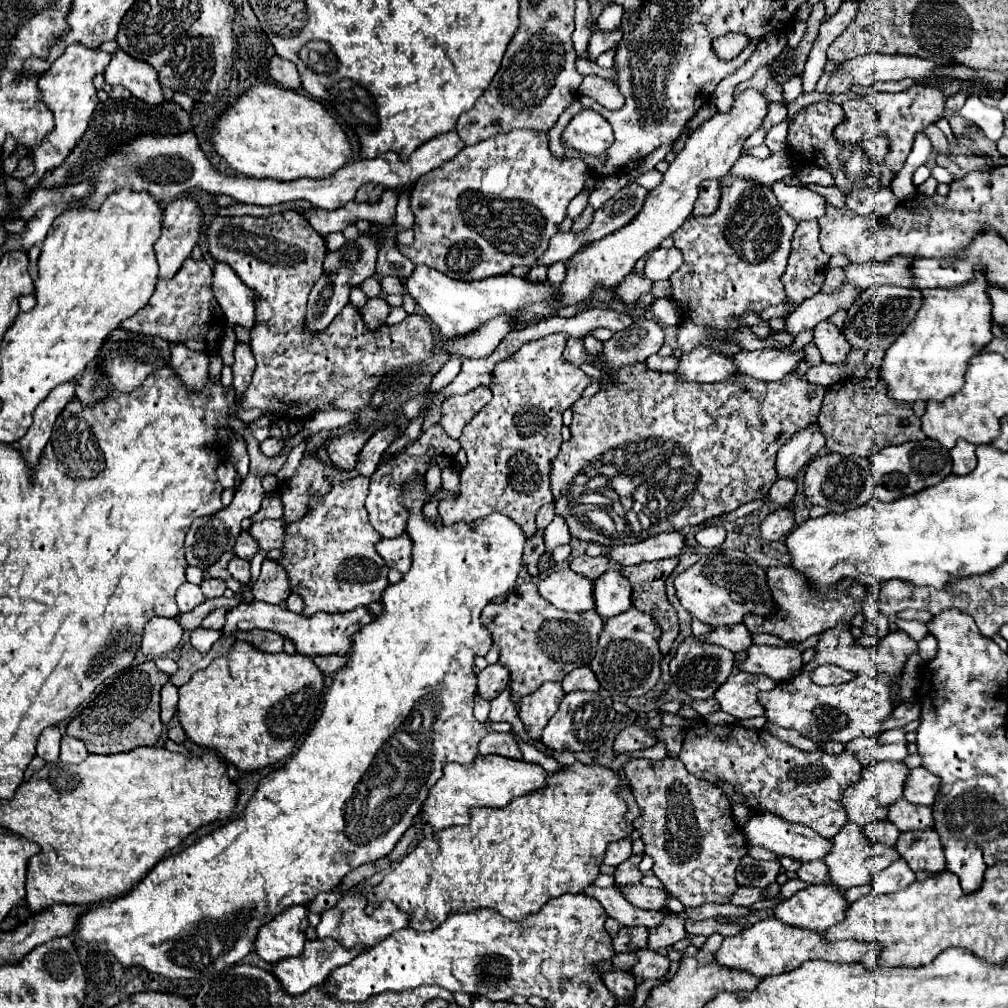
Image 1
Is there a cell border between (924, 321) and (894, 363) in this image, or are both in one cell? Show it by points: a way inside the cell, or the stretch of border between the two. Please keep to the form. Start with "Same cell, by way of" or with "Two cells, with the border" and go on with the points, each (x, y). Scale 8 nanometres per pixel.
Same cell, by way of (914, 348)

